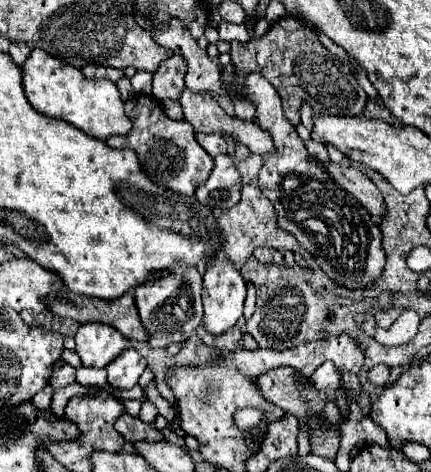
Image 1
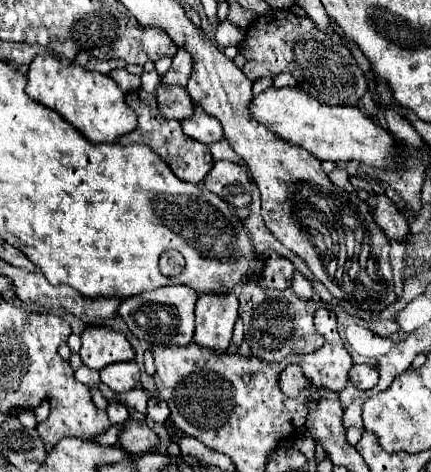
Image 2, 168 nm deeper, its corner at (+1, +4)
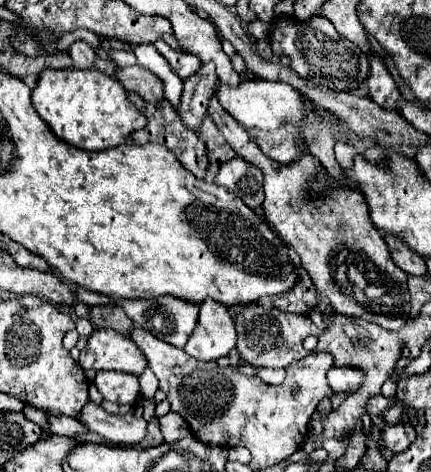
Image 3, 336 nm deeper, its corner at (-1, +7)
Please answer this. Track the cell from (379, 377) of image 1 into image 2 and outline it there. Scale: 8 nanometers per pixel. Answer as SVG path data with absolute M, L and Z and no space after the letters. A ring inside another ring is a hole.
M355 364L349 372L349 382L361 390L369 390L379 382L379 370L375 364Z

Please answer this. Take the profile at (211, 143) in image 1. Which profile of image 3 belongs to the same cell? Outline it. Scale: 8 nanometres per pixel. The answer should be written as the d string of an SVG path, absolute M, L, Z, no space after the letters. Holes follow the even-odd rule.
M211 61L201 65L201 69L195 75L191 75L189 79L183 81L183 101L181 101L179 111L181 111L181 119L187 127L191 127L195 131L199 129L201 119L207 113L207 105L213 95L215 81L217 81L217 73L215 73L215 67Z

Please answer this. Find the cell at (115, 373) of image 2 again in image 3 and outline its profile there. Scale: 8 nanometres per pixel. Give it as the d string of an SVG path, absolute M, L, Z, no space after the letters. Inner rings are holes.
M103 371L95 377L95 387L103 395L103 401L115 403L135 403L139 397L139 379L129 373Z

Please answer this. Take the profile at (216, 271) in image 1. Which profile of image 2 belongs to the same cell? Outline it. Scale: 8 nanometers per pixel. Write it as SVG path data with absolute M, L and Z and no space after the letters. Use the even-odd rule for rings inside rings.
M225 292L225 296L201 294L197 300L197 308L195 308L195 342L199 346L207 346L211 350L225 350L231 342L233 324L239 316L237 310L239 310L239 300L233 292Z

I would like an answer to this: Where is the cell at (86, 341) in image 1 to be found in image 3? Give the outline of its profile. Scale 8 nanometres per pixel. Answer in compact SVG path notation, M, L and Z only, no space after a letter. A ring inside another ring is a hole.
M97 329L89 337L87 347L81 351L79 365L85 371L109 369L139 377L147 367L147 359L129 337L123 337L113 329Z

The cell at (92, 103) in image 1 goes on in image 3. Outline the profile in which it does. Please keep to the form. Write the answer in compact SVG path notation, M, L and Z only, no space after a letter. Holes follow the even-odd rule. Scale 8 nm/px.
M45 69L33 91L33 107L49 129L61 139L85 151L103 151L125 143L133 131L147 125L147 119L127 99L125 89L99 69Z

